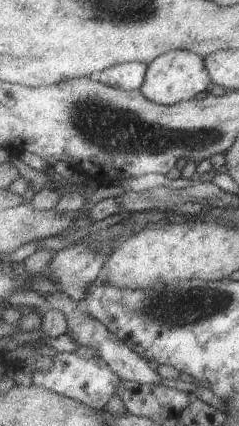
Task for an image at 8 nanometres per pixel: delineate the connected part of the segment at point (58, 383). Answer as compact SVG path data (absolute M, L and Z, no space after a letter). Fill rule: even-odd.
M58 352L53 359L53 366L45 373L33 370L32 383L81 401L95 410L104 409L108 401L118 394L122 378L101 357L84 359L78 353Z

